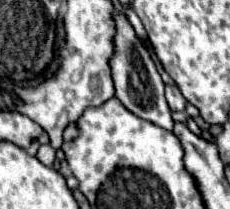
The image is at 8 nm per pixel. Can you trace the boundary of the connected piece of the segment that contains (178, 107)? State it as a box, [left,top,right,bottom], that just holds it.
[166,85,188,111]

